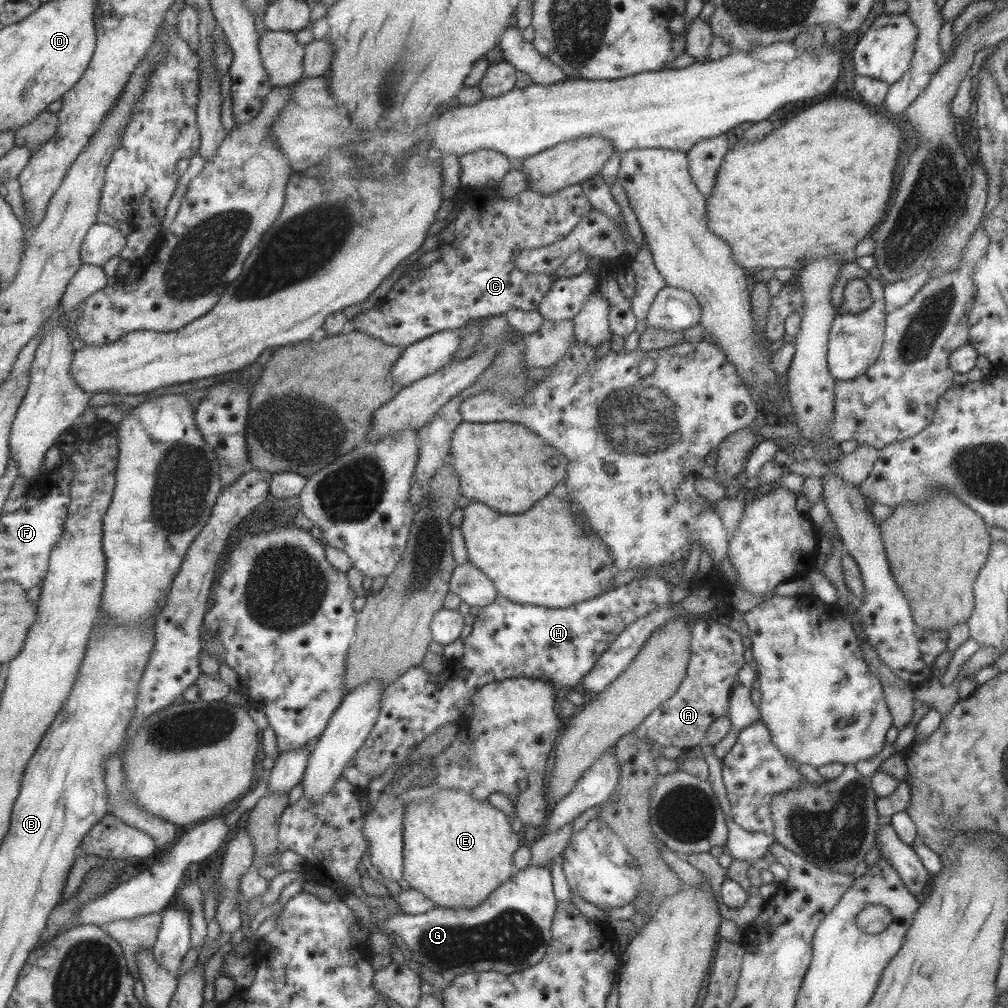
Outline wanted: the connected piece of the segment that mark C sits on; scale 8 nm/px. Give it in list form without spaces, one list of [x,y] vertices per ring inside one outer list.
[[[579,184],[566,186],[546,195],[539,193],[539,191],[535,191],[535,189],[527,188],[511,197],[499,197],[499,193],[495,191],[495,186],[488,189],[485,187],[474,187],[473,190],[467,190],[467,188],[463,188],[463,185],[461,185],[461,188],[457,190],[457,198],[461,198],[461,200],[463,200],[463,204],[461,204],[461,207],[458,208],[459,212],[455,216],[455,219],[451,222],[445,222],[445,226],[440,230],[441,233],[439,233],[438,247],[436,248],[436,250],[439,250],[439,259],[423,267],[423,269],[421,269],[421,271],[417,271],[416,274],[404,276],[402,280],[394,282],[388,293],[383,297],[383,299],[377,302],[376,305],[366,310],[366,312],[363,312],[363,314],[359,313],[356,316],[353,316],[353,318],[351,318],[351,322],[353,322],[353,328],[355,328],[355,330],[367,332],[369,336],[381,339],[381,341],[385,344],[403,348],[407,345],[413,344],[414,342],[423,340],[423,338],[427,338],[428,336],[431,336],[431,334],[439,332],[440,330],[459,330],[461,326],[467,325],[474,319],[505,314],[507,310],[513,310],[514,308],[518,308],[523,312],[528,310],[536,310],[537,306],[540,306],[543,294],[549,290],[549,286],[551,286],[555,278],[570,278],[571,276],[582,274],[585,268],[588,267],[587,255],[585,255],[583,251],[569,253],[565,261],[563,261],[563,263],[561,263],[557,268],[553,269],[553,271],[549,274],[530,274],[530,272],[517,269],[517,267],[513,266],[511,260],[509,260],[513,252],[517,253],[519,250],[538,249],[542,246],[549,246],[551,242],[555,242],[555,240],[559,240],[569,234],[571,228],[579,222],[579,218],[583,218],[583,215],[587,214],[587,211],[592,209],[591,203],[589,203],[589,201],[587,201],[587,197],[583,195],[583,191],[581,190],[581,187],[579,187]]]

